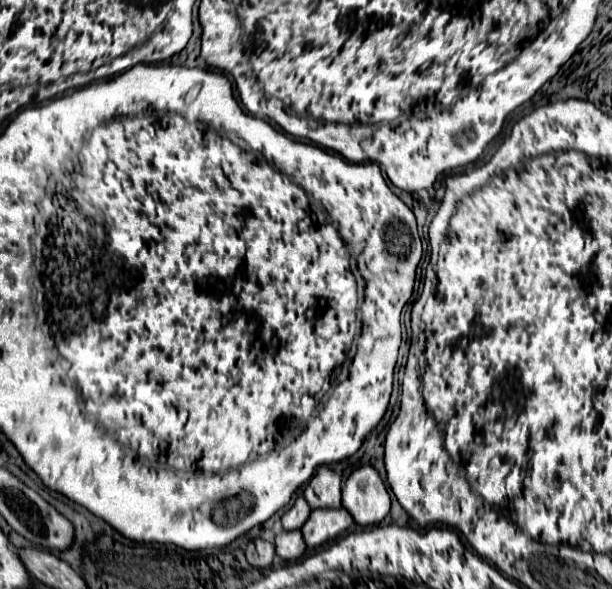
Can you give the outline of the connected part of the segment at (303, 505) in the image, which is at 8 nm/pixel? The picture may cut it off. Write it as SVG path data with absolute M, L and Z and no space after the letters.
M304 496L296 498L294 506L282 516L282 528L284 530L298 530L298 528L302 528L302 524L306 522L306 518L308 518L310 512L312 510L310 510L308 502L304 500Z

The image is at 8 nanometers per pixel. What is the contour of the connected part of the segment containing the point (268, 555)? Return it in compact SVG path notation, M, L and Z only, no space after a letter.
M256 538L246 546L246 558L248 558L250 566L266 568L274 560L274 546L270 542L264 542L264 540Z

